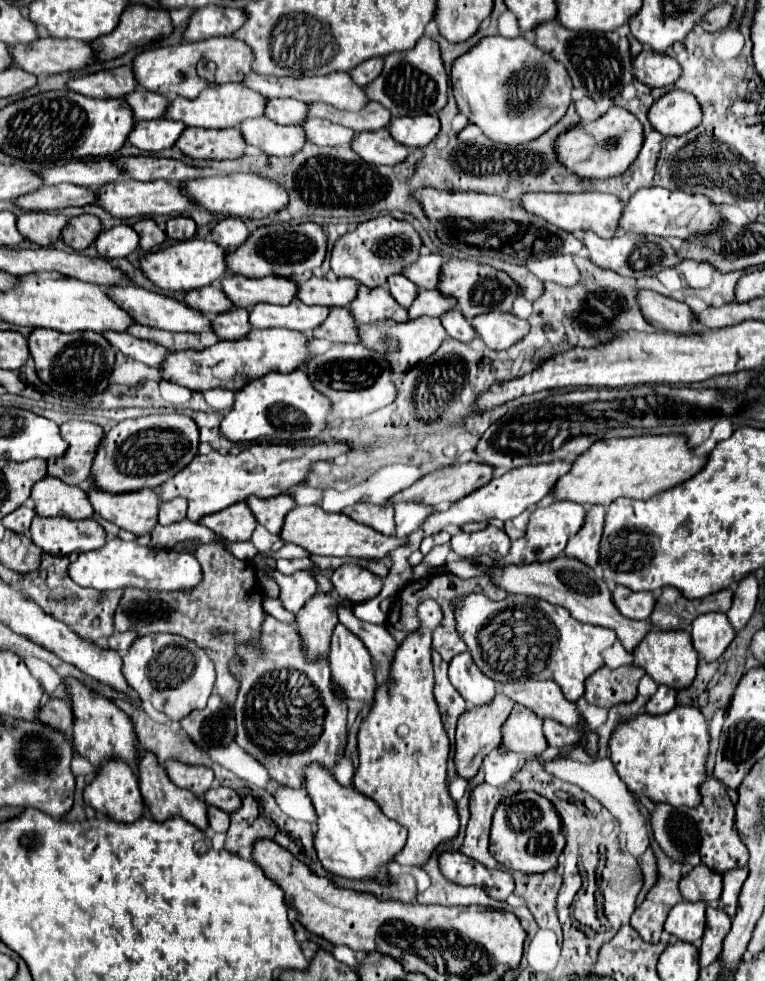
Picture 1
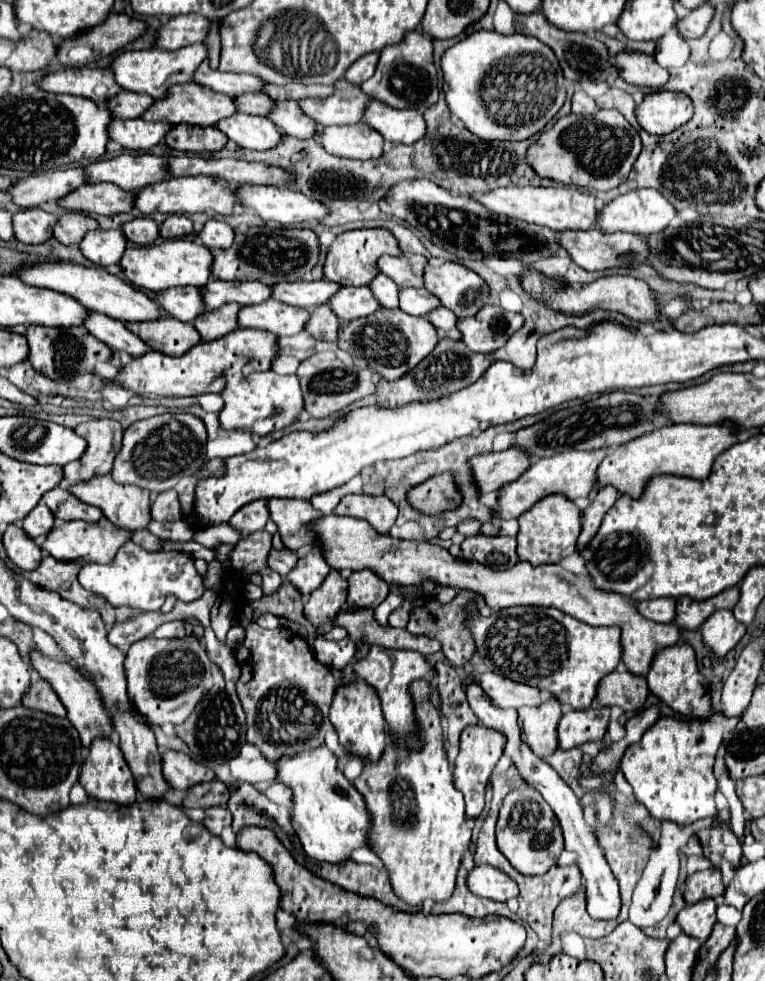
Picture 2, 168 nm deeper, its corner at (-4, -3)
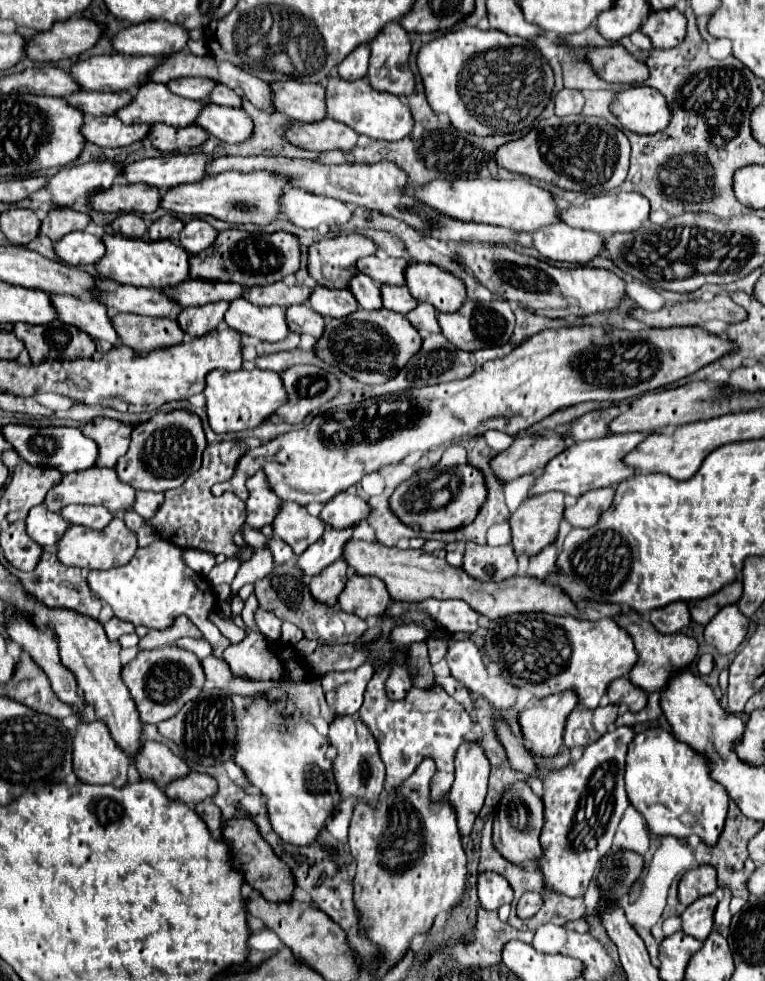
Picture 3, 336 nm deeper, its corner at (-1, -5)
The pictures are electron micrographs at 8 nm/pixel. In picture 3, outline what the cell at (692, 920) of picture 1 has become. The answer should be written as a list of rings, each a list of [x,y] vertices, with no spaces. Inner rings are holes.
[[[704,895],[688,905],[682,913],[682,931],[704,941],[712,927],[714,927],[714,909],[716,909],[716,895]]]

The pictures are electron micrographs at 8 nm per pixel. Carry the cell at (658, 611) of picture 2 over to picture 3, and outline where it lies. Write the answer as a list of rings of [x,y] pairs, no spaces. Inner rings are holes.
[[[676,601],[672,605],[666,605],[664,609],[654,609],[650,613],[650,623],[660,633],[678,633],[688,627],[690,621],[690,611],[684,601]]]

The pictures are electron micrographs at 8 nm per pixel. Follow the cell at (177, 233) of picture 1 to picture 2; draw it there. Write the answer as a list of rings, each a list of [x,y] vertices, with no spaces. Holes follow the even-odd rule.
[[[171,215],[167,221],[161,225],[159,235],[163,239],[181,239],[189,237],[193,233],[193,223],[185,215]]]

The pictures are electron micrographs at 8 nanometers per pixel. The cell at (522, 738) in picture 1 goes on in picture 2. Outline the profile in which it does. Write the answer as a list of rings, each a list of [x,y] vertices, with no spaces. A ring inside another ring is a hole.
[[[549,699],[539,707],[521,707],[519,709],[519,727],[521,739],[529,749],[545,759],[553,755],[557,745],[557,723],[561,719],[561,703]]]

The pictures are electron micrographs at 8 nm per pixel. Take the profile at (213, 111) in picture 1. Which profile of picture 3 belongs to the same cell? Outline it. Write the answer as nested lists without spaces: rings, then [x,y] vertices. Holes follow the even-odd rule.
[[[148,83],[136,91],[132,101],[118,109],[114,115],[126,123],[166,123],[172,127],[184,127],[194,125],[196,113],[204,107],[206,101],[192,101],[176,97],[168,91],[162,83]]]

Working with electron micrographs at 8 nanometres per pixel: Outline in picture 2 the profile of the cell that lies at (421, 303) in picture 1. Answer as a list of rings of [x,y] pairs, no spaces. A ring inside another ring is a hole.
[[[401,289],[399,293],[399,307],[415,317],[427,317],[439,305],[441,301],[427,289]]]

